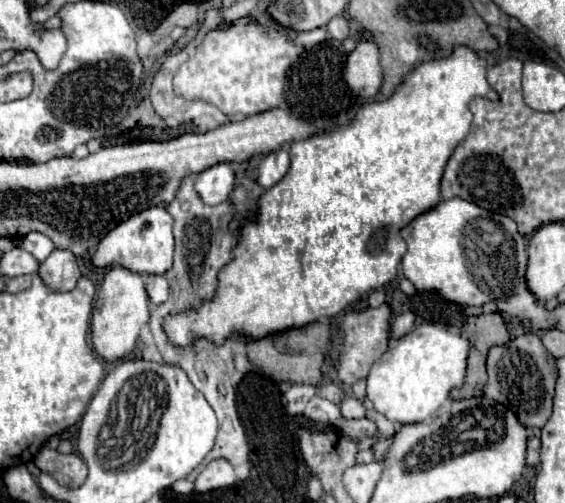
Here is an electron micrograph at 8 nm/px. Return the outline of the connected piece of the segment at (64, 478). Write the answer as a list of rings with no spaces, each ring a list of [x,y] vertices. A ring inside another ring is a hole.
[[[42,447],[34,457],[42,473],[48,473],[64,487],[80,487],[88,475],[86,463],[76,455],[62,455],[56,449]]]

